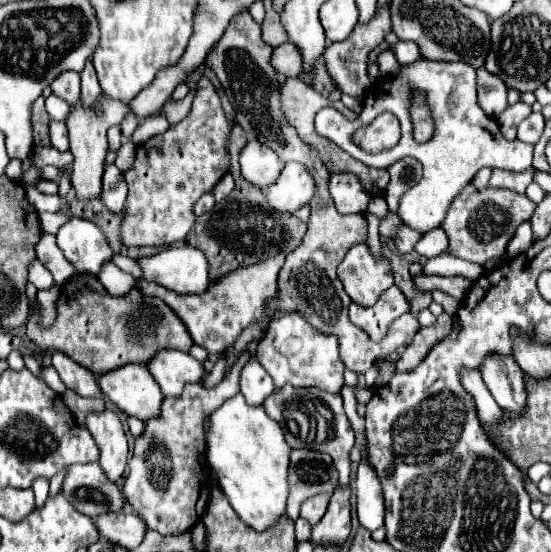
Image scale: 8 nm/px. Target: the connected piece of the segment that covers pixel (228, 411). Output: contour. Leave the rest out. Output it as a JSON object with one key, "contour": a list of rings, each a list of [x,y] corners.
{"contour":[[[242,394],[232,396],[210,416],[206,438],[206,456],[210,466],[218,472],[220,488],[248,526],[256,532],[264,532],[274,526],[278,518],[286,516],[290,446],[286,444],[280,424],[274,422],[262,406],[252,408]]]}

